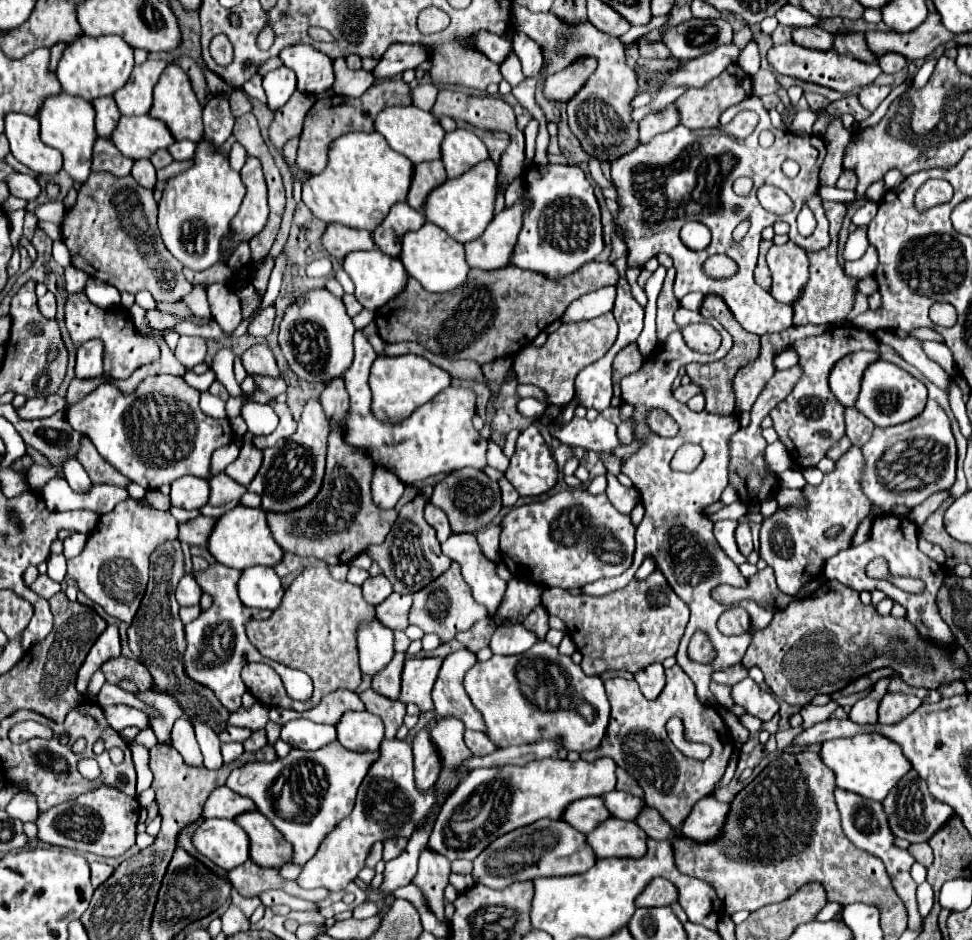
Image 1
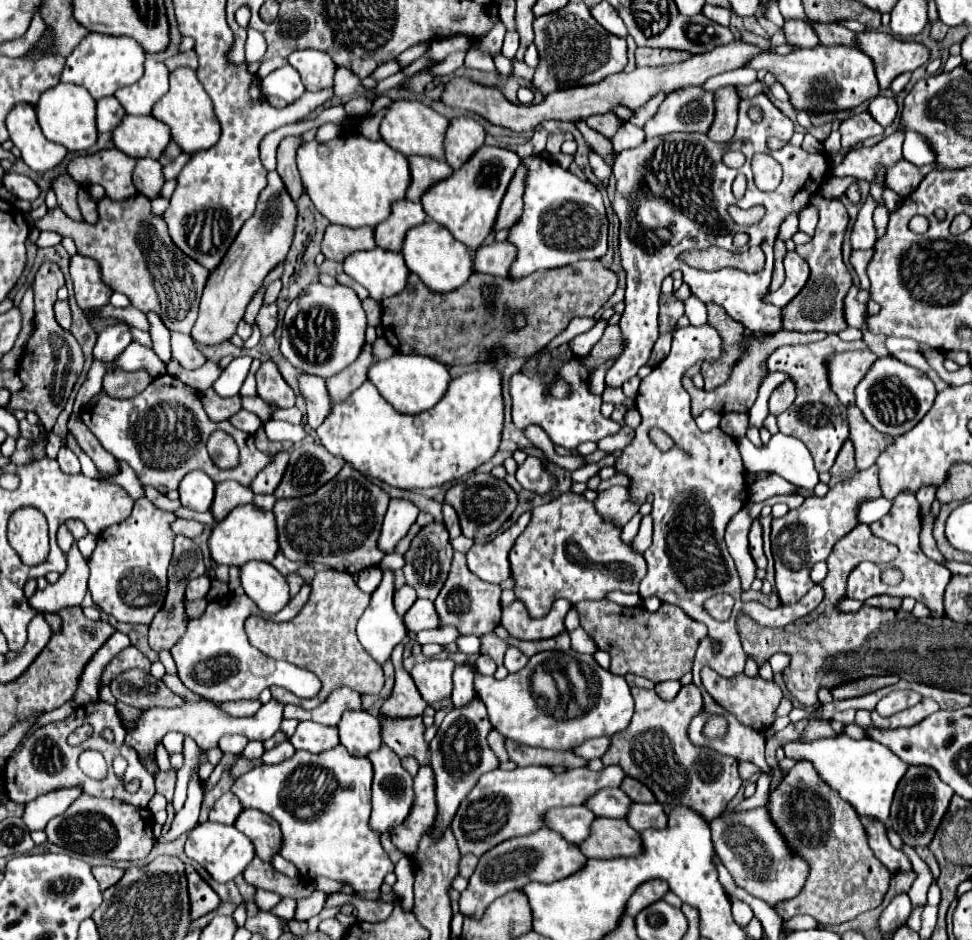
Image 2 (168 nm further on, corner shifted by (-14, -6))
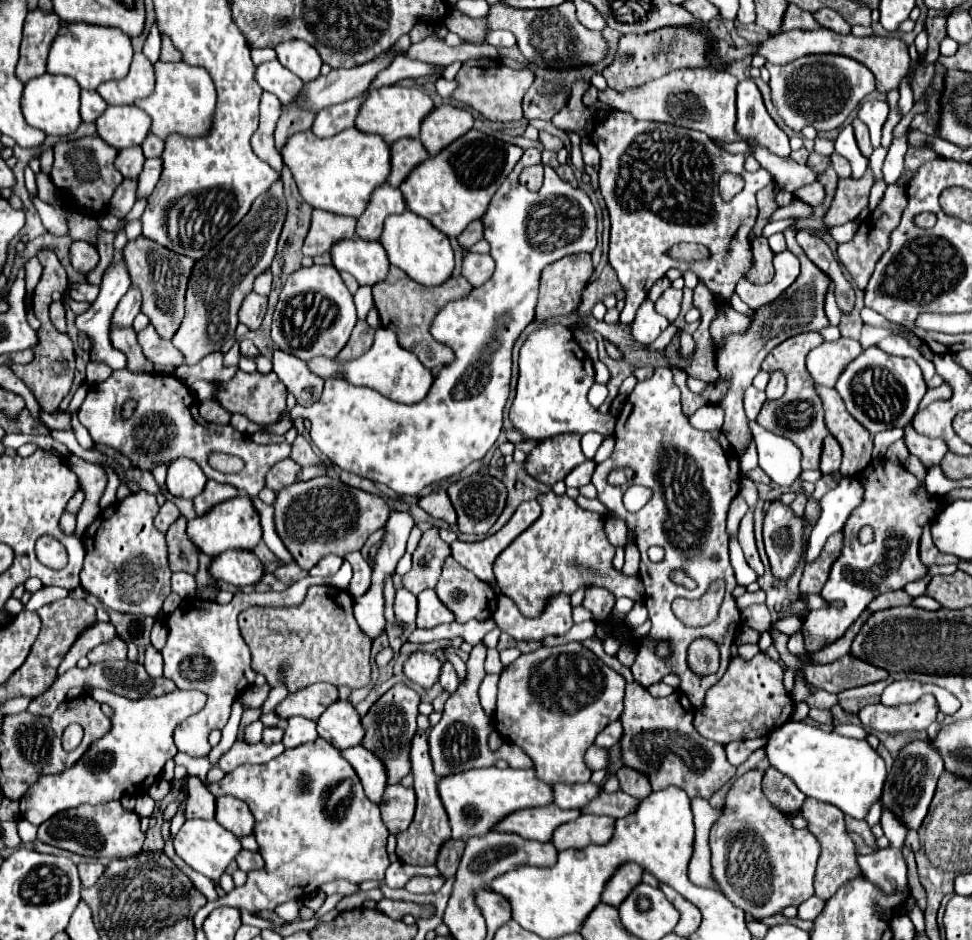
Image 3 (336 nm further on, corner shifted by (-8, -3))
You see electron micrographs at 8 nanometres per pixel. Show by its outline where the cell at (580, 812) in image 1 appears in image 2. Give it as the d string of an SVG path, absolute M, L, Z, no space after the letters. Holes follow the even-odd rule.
M587 806L553 808L547 812L547 828L561 832L573 844L581 844L591 834L591 824L597 816Z

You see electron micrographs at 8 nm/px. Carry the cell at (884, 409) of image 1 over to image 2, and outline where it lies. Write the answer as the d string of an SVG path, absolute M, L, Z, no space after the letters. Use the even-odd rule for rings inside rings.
M887 356L879 358L873 364L871 372L867 372L867 376L859 382L855 394L855 402L861 408L867 422L871 422L883 434L901 436L909 432L915 424L919 424L919 420L931 410L937 390L925 372L915 370L913 366L907 366L893 356Z

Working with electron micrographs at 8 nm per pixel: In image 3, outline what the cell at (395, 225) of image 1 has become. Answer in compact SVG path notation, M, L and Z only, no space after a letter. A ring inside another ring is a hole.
M389 183L379 185L369 199L365 213L357 219L357 237L365 241L377 241L383 229L383 221L387 215L403 213L405 199L399 189L393 189Z

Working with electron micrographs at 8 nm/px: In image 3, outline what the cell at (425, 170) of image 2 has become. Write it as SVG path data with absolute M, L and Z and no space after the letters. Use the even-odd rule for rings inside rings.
M401 139L391 145L391 173L389 173L389 185L399 187L401 181L409 175L413 167L417 167L421 161L425 161L429 153L421 145L419 139Z

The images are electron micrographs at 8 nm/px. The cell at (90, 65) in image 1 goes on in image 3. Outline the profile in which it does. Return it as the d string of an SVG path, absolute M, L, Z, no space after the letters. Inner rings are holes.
M75 21L63 25L57 33L57 39L53 39L47 57L47 73L69 75L79 83L81 89L97 89L105 81L123 79L129 73L131 57L131 39L125 33L121 33L121 29L97 27Z

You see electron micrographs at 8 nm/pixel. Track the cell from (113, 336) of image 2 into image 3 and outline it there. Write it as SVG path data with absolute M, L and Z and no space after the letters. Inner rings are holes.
M131 285L129 291L121 297L121 301L111 317L111 323L119 325L119 327L131 327L133 319L139 311L141 311L141 291L135 285Z

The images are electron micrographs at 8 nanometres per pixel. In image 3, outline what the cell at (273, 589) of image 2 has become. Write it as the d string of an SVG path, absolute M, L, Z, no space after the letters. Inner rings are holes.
M229 551L221 553L221 557L213 557L207 571L215 581L245 587L261 581L263 563L253 551Z

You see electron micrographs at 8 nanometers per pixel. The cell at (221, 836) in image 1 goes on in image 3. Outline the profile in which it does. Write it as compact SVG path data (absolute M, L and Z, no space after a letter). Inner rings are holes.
M189 819L183 823L179 833L173 837L173 847L177 855L195 871L203 873L209 879L219 879L221 873L227 869L227 865L237 857L241 851L239 839L223 829L217 821L205 821L205 819Z

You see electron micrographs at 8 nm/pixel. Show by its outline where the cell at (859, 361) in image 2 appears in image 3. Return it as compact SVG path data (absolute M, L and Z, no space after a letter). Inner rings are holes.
M837 339L831 343L823 343L809 351L807 355L807 369L815 383L833 387L843 369L861 353L859 341L853 339Z

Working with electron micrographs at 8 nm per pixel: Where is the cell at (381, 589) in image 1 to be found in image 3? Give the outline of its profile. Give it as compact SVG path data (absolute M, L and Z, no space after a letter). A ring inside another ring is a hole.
M405 587L397 591L395 617L397 617L397 621L409 623L409 625L415 623L415 619L417 619L417 597L413 593L409 593Z

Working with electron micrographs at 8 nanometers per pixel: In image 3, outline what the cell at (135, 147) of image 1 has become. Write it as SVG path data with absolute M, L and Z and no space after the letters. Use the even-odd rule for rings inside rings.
M135 105L107 107L105 113L95 121L97 135L113 145L115 149L125 149L131 145L141 145L149 133L151 119L145 111Z

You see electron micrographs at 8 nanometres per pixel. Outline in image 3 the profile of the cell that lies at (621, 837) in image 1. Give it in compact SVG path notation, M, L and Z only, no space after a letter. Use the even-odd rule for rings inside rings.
M579 815L575 821L559 825L553 833L553 845L559 851L583 849L587 845L603 845L611 839L615 827L613 817L605 815Z

